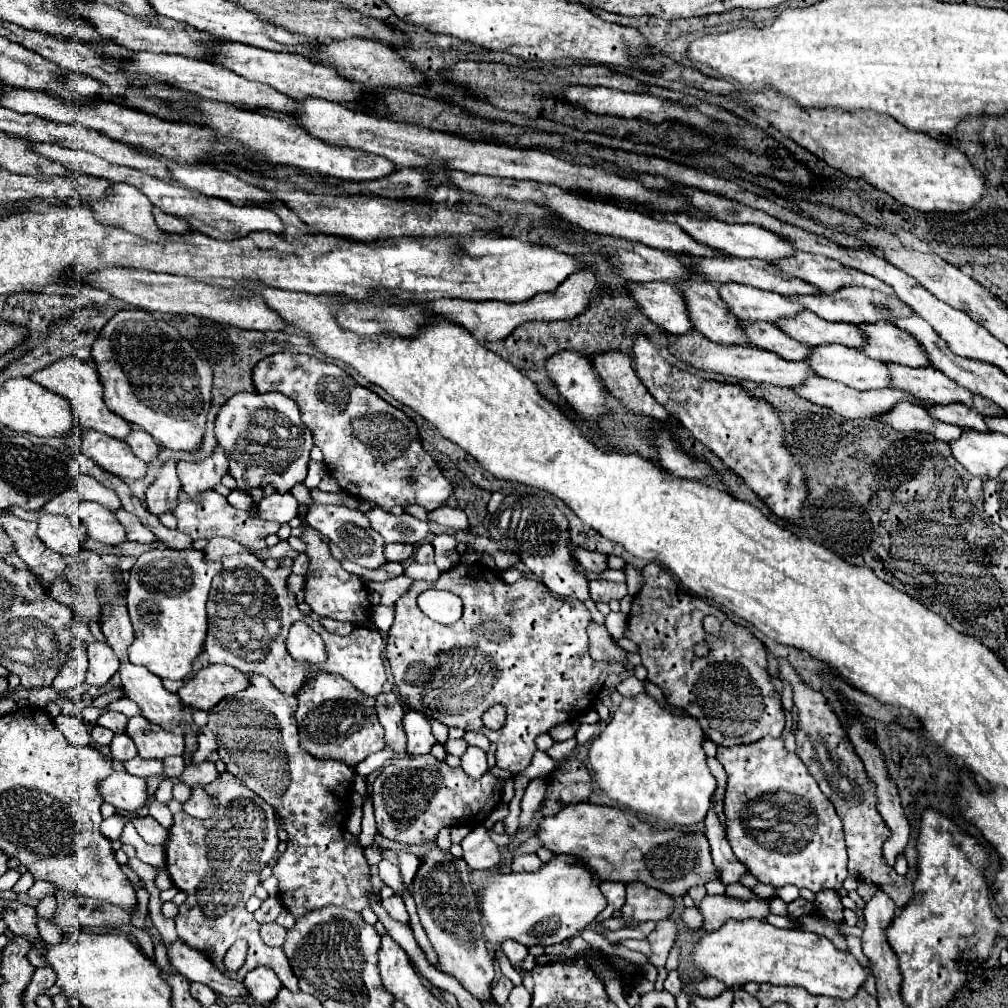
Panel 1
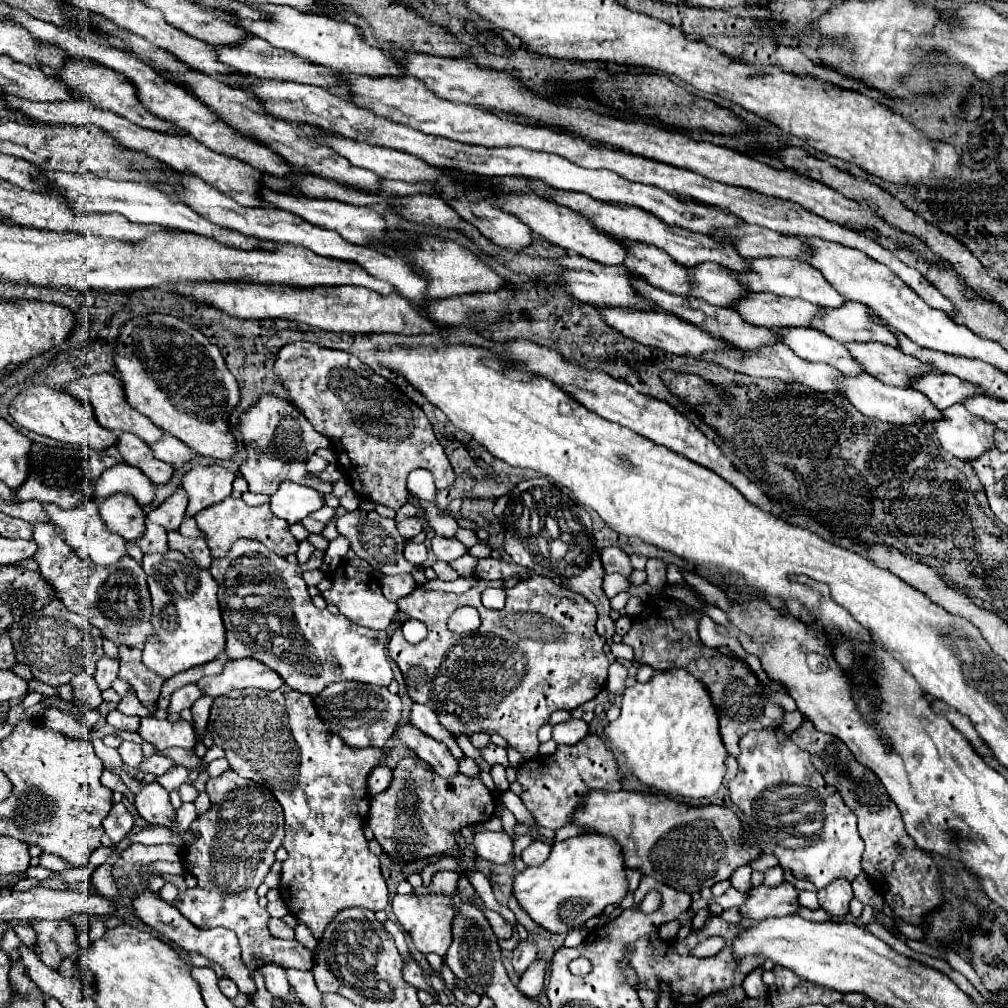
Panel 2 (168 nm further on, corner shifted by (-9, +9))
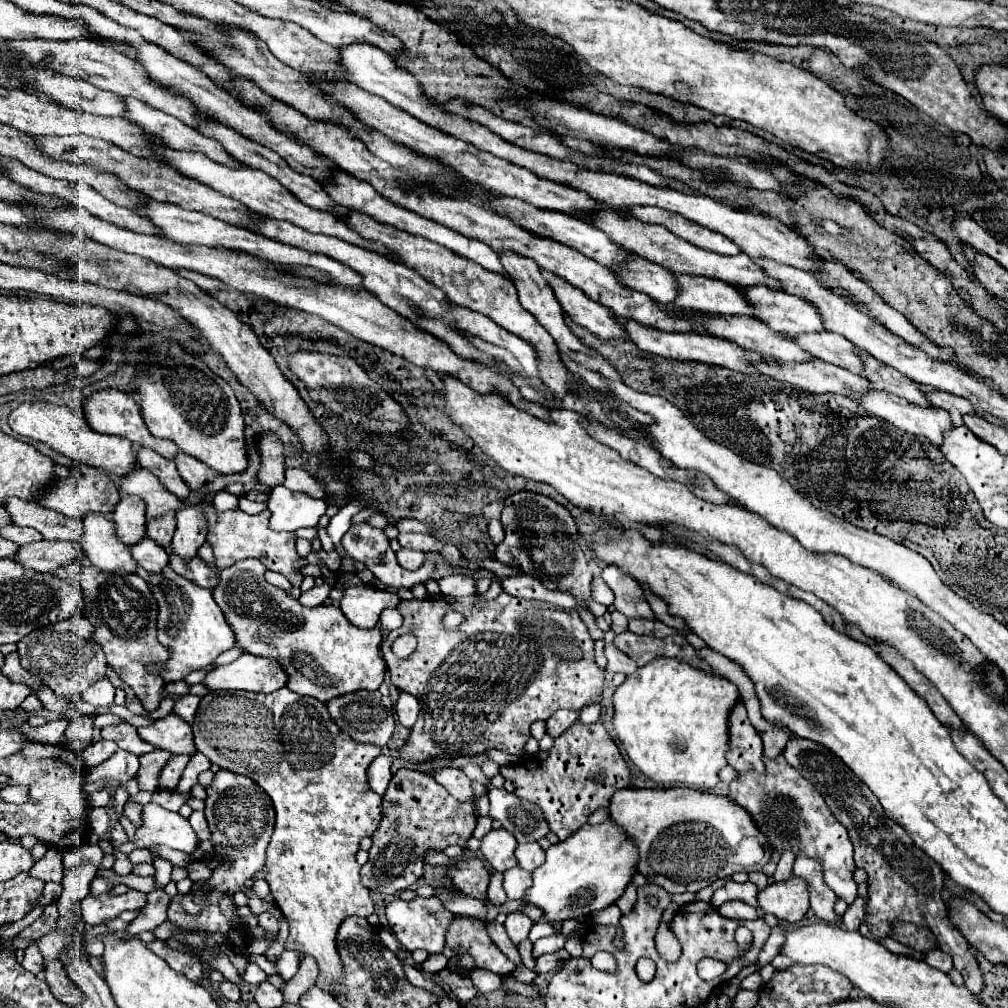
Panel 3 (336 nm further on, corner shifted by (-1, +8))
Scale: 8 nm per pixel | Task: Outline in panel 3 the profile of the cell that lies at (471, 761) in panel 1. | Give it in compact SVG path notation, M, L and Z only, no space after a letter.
M489 785L489 799L489 815L499 819L503 829L507 829L519 843L533 843L547 837L549 825L537 805L493 785Z

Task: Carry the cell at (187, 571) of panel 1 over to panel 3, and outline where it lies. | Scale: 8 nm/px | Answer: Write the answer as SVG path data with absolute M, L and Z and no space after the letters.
M167 567L161 575L151 575L151 591L159 603L157 639L169 649L171 659L167 663L151 665L149 671L161 675L165 683L179 681L191 671L203 669L205 665L213 663L223 651L229 651L235 645L233 629L229 629L229 623L225 621L225 615L213 601L209 589L203 589L183 579L171 567Z

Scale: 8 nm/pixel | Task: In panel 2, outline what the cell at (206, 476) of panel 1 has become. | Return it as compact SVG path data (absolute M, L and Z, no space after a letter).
M195 466L183 476L183 488L189 496L187 516L195 516L199 510L221 502L231 494L235 472L215 466Z

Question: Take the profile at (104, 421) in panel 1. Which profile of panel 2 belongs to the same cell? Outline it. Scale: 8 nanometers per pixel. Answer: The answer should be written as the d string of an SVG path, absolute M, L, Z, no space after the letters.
M99 372L99 374L91 374L91 376L81 376L81 378L73 380L73 382L69 382L69 384L65 386L65 390L67 390L69 394L73 394L75 398L83 400L85 404L89 404L89 406L93 408L93 412L95 412L97 422L99 422L103 428L107 428L107 430L113 430L113 432L131 432L131 434L139 436L141 440L145 440L145 442L149 442L149 444L155 442L155 440L159 440L161 434L163 434L163 430L157 428L147 416L139 414L137 410L133 410L133 408L127 404L125 394L123 394L123 388L121 388L121 382L119 382L113 374L109 374L109 372Z

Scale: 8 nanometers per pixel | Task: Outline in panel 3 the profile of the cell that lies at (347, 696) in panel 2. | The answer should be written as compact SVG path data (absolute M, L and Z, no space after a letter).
M357 691L357 693L341 695L337 699L331 699L327 703L327 709L329 709L333 721L339 725L339 729L349 733L355 741L385 747L393 735L393 729L395 729L393 705L391 705L389 697L383 697L379 691Z

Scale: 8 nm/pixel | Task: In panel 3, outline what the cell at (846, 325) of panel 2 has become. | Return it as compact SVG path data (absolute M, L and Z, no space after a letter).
M749 285L749 289L741 289L749 301L753 301L753 309L757 309L757 319L773 331L783 331L789 335L799 333L817 333L825 331L821 317L813 305L799 297L791 297L783 291L771 291L763 285Z

